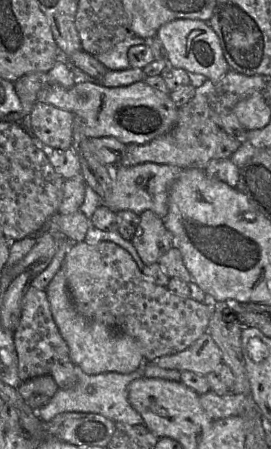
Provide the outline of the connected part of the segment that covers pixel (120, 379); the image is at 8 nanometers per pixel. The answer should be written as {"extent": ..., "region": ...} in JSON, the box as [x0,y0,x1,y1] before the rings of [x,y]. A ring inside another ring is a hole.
{"extent":[33,357,148,426],"region":[[[143,357],[139,367],[129,374],[102,373],[97,375],[88,375],[79,366],[74,365],[74,373],[78,379],[77,386],[70,390],[58,389],[48,404],[33,411],[44,422],[62,413],[76,412],[98,414],[113,422],[122,422],[131,426],[144,425],[144,420],[128,400],[128,386],[134,380],[144,377],[148,363]],[[89,386],[93,387],[92,393],[87,391]]]}

